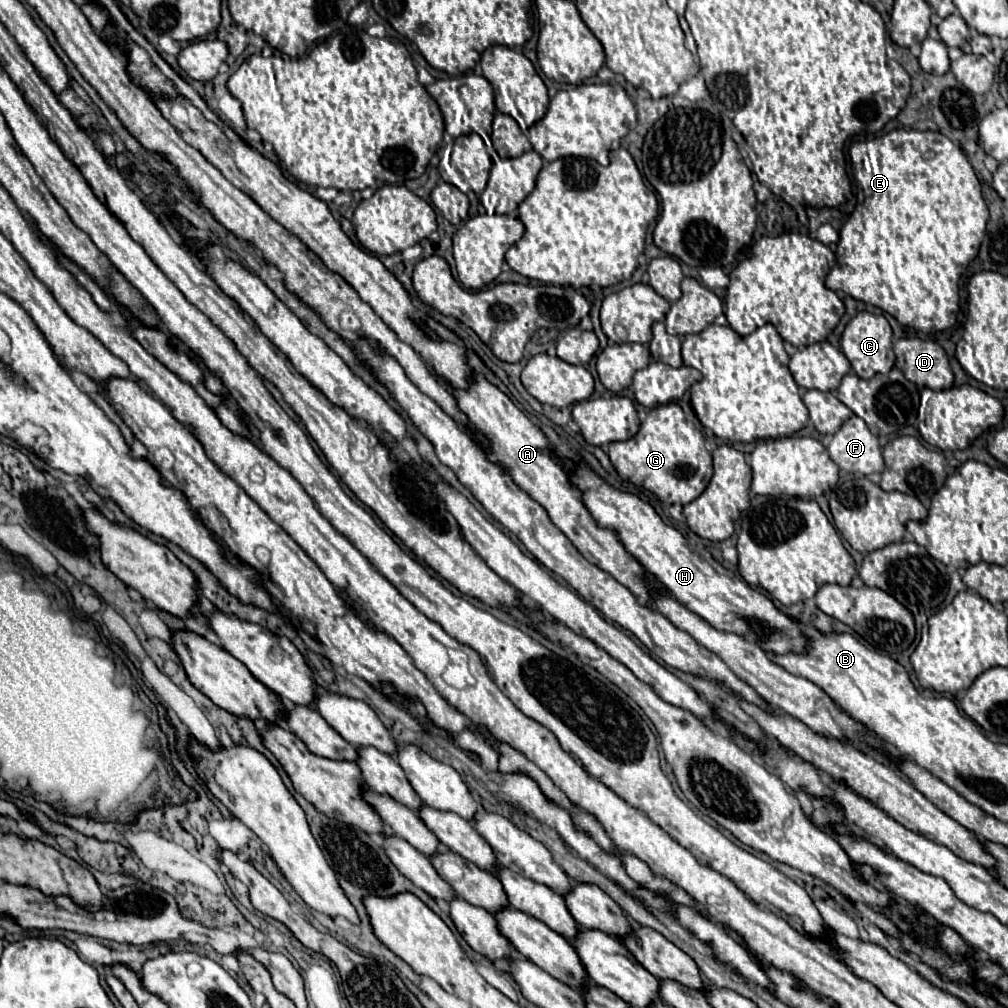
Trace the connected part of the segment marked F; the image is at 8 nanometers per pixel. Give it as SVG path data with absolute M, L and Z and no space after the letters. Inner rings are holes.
M850 416L832 436L828 454L838 468L854 474L872 474L884 470L878 438L868 430L862 418Z

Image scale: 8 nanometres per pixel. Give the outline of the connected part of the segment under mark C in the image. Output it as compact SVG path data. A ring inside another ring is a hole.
M858 312L846 326L840 346L842 352L846 354L846 358L852 364L852 370L860 376L860 378L872 378L874 374L886 374L890 372L890 368L894 366L893 331L888 324L888 320L880 314L870 314L870 312Z

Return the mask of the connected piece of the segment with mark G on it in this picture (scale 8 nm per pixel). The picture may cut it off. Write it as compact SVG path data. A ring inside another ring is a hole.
M662 404L648 412L638 434L624 442L612 442L608 456L622 480L650 490L664 504L688 504L696 500L712 478L712 456L704 448L704 436L686 422L678 404Z

